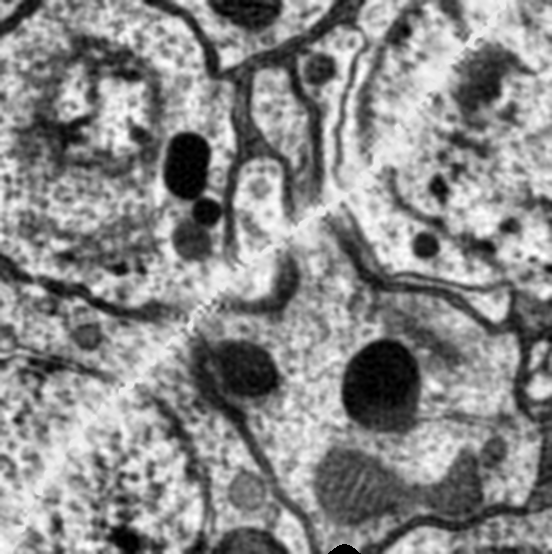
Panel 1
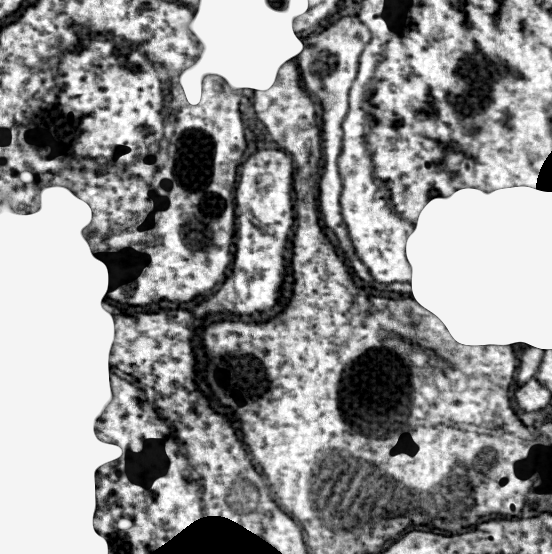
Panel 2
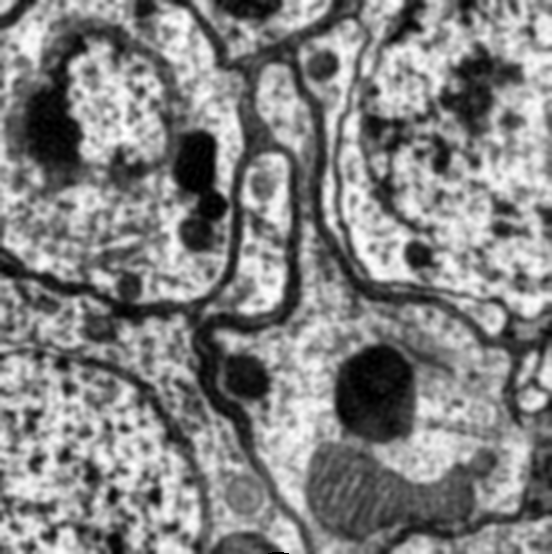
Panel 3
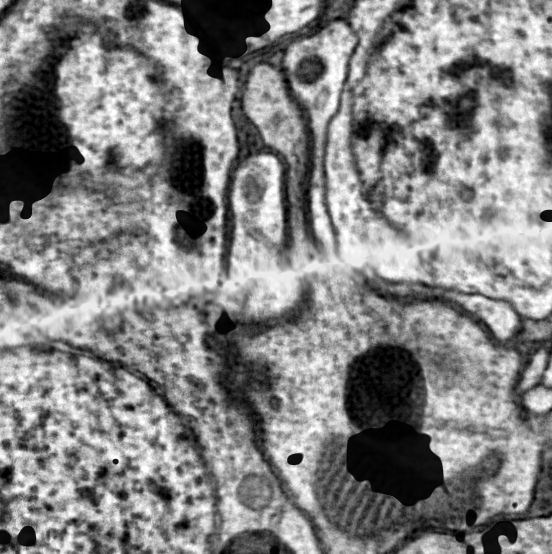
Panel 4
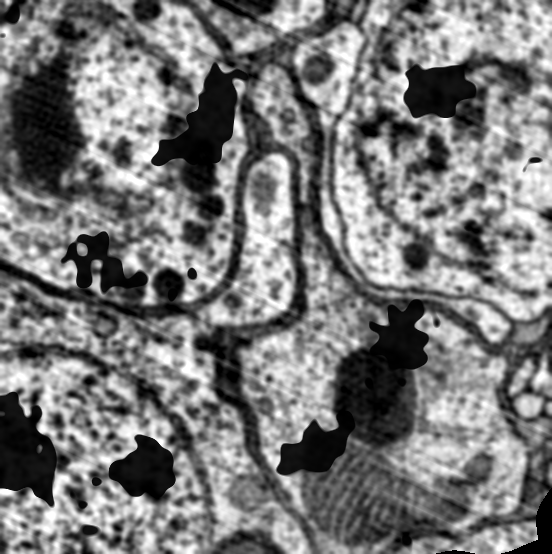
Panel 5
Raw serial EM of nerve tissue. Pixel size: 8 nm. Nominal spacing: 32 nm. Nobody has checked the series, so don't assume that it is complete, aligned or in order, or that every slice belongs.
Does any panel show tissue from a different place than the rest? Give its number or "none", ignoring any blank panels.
none

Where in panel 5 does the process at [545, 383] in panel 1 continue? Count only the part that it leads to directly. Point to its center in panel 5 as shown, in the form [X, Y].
[527, 407]

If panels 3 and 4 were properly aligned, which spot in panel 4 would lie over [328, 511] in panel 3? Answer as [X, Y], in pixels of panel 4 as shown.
[338, 509]

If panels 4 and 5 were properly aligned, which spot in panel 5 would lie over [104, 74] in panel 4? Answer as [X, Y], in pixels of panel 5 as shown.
[114, 72]

